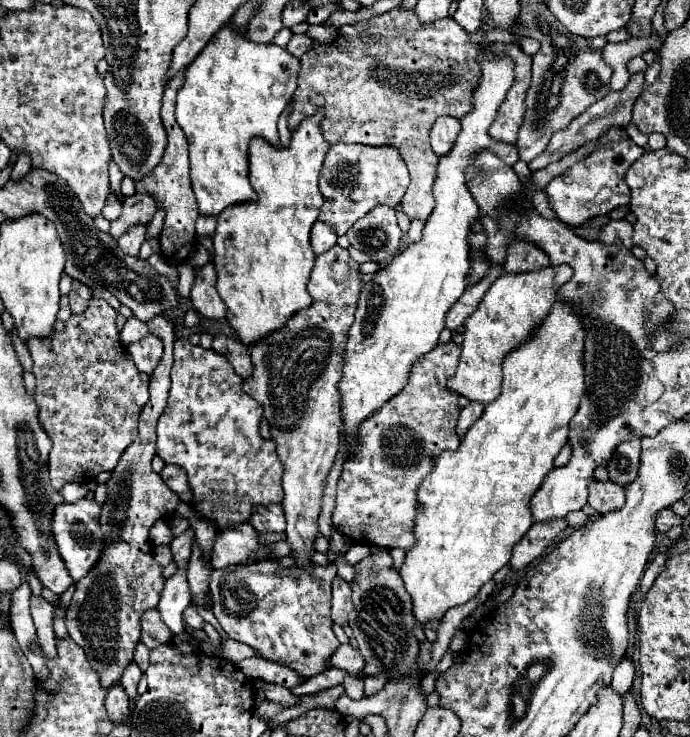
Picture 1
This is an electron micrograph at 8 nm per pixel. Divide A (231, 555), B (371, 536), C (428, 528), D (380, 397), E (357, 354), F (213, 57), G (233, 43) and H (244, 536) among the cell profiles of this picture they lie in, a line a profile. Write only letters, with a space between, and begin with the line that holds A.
A H
B
C
D E
F G

